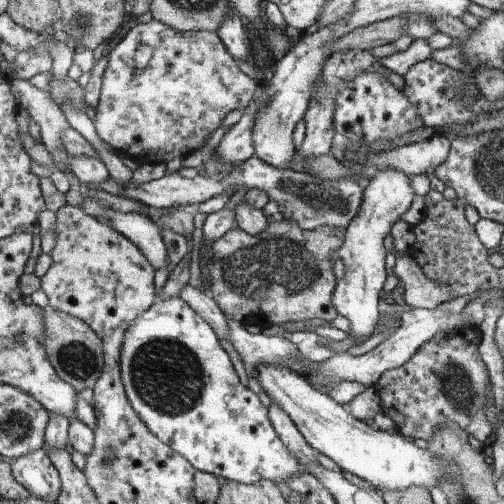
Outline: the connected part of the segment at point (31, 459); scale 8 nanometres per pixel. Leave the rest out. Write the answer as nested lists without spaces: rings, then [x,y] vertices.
[[[40,449],[19,459],[11,459],[13,475],[32,497],[58,502],[63,484],[47,450]]]

